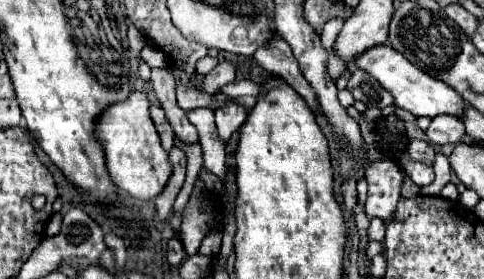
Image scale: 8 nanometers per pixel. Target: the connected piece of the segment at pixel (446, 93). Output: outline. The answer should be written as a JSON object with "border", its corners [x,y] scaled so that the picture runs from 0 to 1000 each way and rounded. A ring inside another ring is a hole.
{"border":[[[783,161],[783,168],[771,168],[771,176],[754,183],[725,233],[767,262],[812,341],[816,376],[853,405],[857,419],[886,419],[886,427],[903,419],[903,412],[936,412],[936,419],[948,419],[948,427],[957,419],[961,362],[940,319],[932,319],[924,297],[882,269],[878,254],[862,247],[849,219],[841,219],[824,183],[808,176],[804,161]]]}

